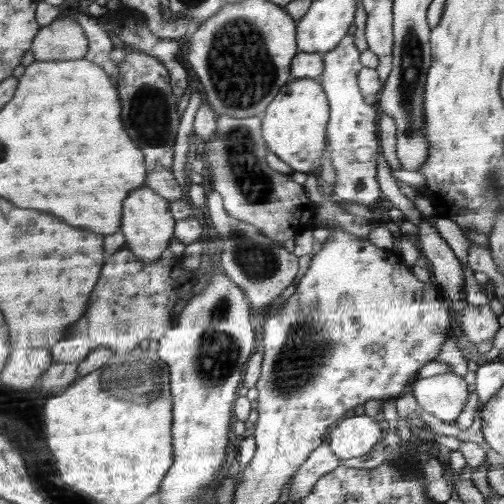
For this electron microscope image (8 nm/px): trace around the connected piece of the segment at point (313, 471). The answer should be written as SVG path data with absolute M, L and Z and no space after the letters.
M325 441L304 461L295 476L292 476L292 481L289 481L288 496L290 499L304 498L310 494L321 476L332 472L338 465L340 465L340 458L330 450L329 443Z

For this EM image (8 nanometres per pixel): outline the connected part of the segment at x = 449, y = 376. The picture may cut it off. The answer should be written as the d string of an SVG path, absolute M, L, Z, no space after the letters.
M448 371L414 380L413 394L419 411L430 412L440 420L454 423L466 404L466 381Z

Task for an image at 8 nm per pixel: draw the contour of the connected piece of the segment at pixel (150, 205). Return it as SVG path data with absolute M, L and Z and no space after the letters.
M148 186L140 187L132 192L124 201L123 231L127 238L127 246L132 249L146 265L156 263L164 258L172 238L176 237L178 221L171 209L171 201L164 195Z

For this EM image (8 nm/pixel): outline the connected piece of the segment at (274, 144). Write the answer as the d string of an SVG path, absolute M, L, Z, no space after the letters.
M300 79L288 81L288 86L280 90L280 98L271 102L263 118L263 138L270 151L282 162L286 162L298 174L310 174L322 162L322 150L326 142L328 104L326 94L318 80Z

